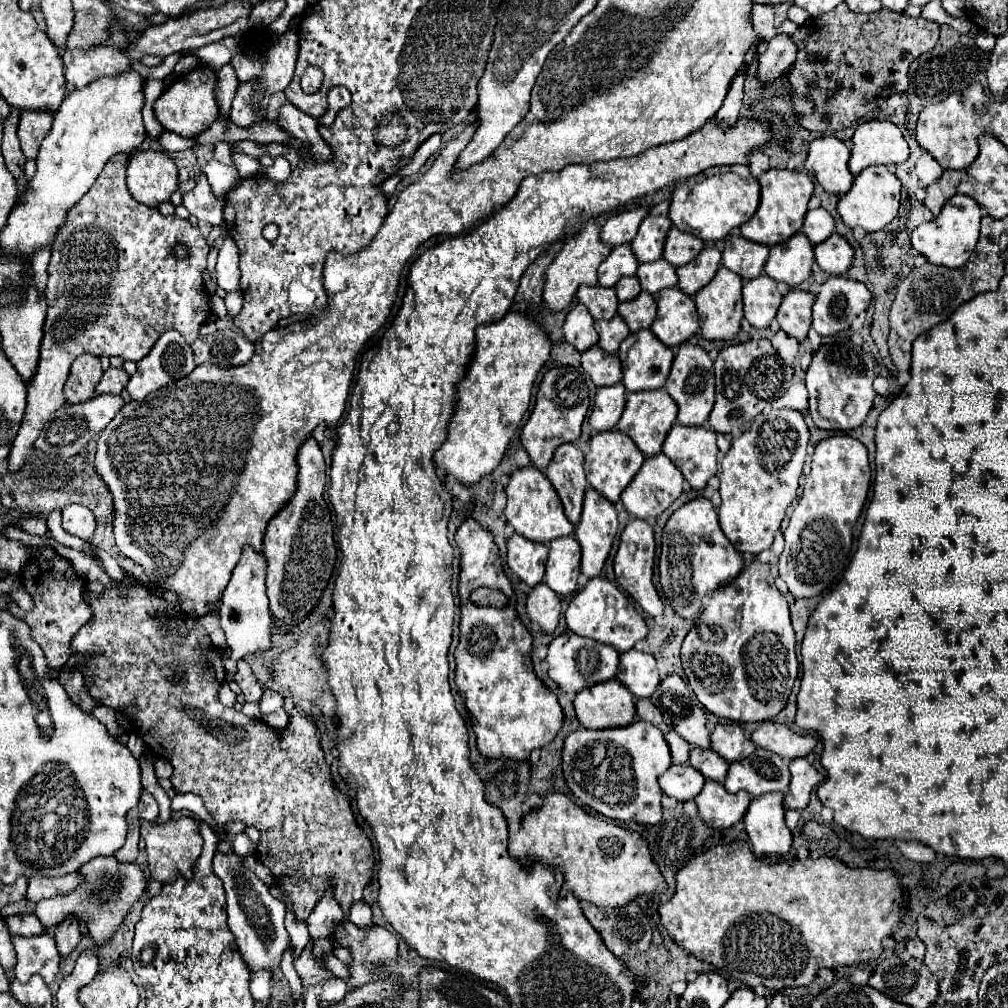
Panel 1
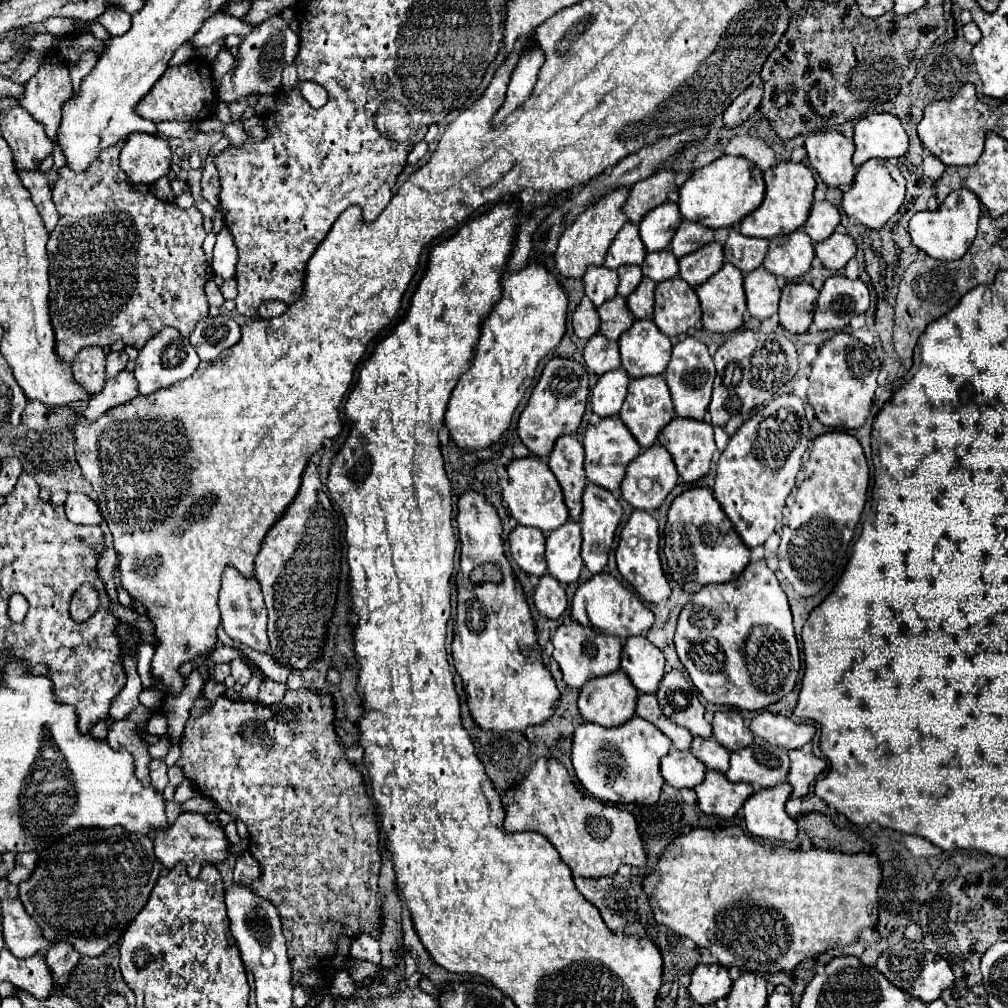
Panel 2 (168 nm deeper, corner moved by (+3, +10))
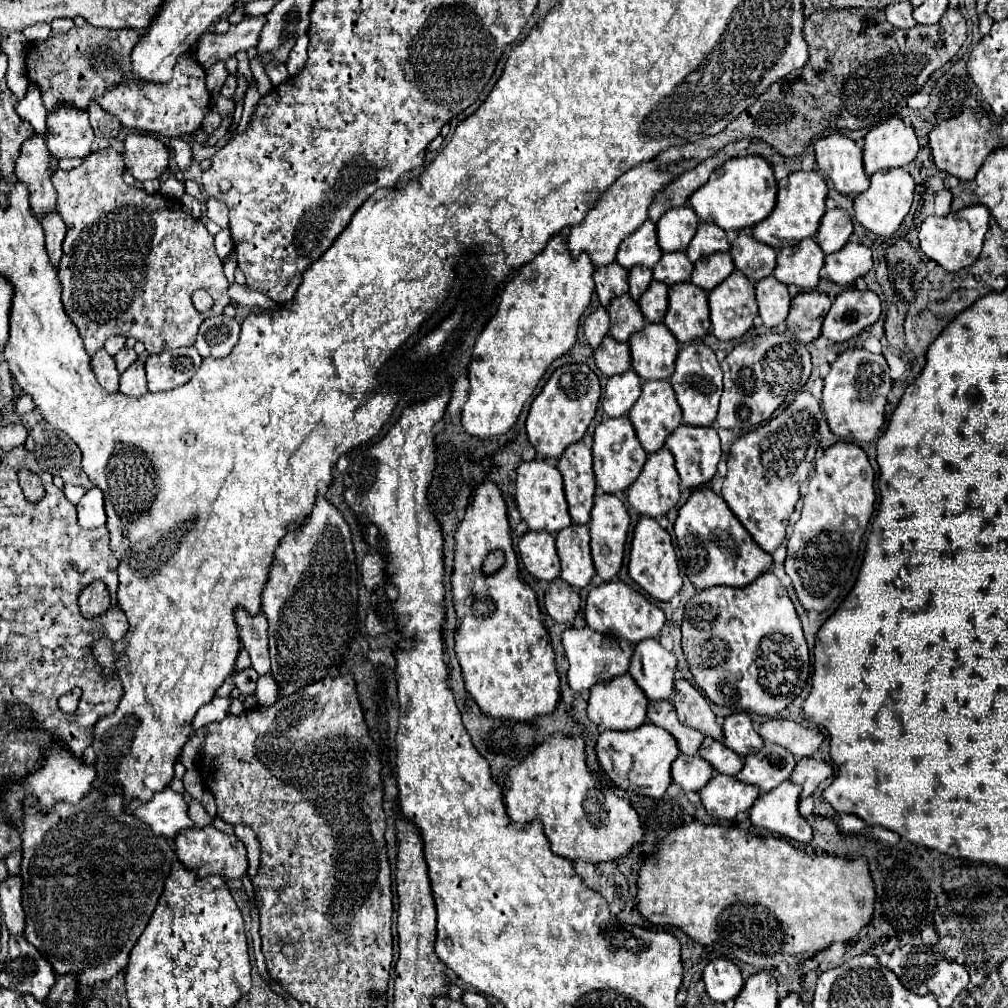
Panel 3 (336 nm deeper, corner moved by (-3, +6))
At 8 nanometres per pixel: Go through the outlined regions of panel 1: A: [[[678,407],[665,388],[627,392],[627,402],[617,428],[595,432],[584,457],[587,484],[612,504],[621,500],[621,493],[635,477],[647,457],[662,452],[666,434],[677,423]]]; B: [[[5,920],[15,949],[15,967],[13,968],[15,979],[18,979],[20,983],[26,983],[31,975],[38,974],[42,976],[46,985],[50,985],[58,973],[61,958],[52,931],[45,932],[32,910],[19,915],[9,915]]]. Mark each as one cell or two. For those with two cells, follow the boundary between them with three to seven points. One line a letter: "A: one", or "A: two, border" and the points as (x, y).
A: two, border (617, 428), (637, 446), (645, 457)
B: two, border (45, 932), (32, 935), (11, 935)

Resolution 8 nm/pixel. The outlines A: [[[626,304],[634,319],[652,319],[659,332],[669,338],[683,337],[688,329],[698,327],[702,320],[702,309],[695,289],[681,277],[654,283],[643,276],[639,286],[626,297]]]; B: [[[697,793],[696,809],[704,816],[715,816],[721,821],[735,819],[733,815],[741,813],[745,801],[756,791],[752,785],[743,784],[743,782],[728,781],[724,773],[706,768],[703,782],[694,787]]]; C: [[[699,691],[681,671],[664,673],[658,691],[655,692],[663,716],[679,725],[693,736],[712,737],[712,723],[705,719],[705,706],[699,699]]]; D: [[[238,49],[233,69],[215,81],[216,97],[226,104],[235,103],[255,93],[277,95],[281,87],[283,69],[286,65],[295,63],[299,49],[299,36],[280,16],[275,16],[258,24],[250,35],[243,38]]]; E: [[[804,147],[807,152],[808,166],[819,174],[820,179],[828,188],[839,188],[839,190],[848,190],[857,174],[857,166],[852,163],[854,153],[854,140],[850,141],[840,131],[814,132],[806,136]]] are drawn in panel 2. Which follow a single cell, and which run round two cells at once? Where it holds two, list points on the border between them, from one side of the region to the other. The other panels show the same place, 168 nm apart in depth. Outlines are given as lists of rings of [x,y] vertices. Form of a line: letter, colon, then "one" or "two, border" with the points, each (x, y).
A: two, border (656, 283), (653, 290), (652, 319)
B: one
C: one
D: one
E: one

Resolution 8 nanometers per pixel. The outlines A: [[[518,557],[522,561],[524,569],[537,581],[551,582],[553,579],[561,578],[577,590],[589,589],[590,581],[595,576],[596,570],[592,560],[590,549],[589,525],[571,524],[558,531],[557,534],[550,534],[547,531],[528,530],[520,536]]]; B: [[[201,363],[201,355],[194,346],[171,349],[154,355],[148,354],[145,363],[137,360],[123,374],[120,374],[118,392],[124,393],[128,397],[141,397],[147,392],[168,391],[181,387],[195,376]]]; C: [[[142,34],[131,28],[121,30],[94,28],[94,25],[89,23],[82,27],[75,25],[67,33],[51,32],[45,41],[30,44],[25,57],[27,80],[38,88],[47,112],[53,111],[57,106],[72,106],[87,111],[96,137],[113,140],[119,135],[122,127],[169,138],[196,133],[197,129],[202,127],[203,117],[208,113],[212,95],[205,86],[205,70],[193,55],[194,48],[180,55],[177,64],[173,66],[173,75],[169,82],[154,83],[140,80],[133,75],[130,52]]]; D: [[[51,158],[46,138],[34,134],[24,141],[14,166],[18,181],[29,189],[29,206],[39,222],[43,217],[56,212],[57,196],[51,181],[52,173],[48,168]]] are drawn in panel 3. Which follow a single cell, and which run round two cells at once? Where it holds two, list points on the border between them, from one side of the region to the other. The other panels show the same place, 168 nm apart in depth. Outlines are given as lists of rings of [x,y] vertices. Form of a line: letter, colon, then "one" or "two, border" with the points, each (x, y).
A: two, border (555, 535), (553, 538), (559, 559), (560, 577)
B: two, border (145, 363), (145, 377), (148, 391)
C: two, border (87, 110), (88, 105), (95, 101), (104, 110), (113, 114), (122, 126)
D: one

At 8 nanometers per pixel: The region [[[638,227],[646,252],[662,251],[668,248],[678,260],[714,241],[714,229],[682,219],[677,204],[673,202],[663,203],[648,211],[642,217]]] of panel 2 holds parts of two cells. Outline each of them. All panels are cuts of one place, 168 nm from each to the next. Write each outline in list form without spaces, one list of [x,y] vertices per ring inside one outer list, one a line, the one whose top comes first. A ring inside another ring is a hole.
[[[673,202],[663,203],[648,211],[638,224],[646,252],[662,251],[668,248],[681,220],[679,208]]]
[[[682,219],[679,228],[675,231],[675,234],[671,238],[668,250],[677,257],[682,259],[689,255],[689,253],[695,252],[697,249],[713,242],[714,229],[708,229],[703,225],[693,223],[693,221],[687,221]]]

